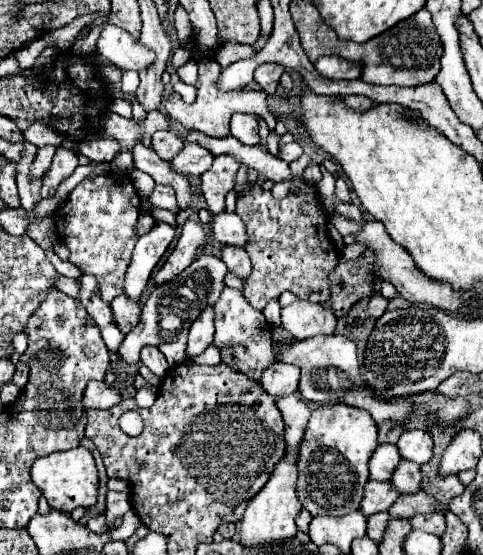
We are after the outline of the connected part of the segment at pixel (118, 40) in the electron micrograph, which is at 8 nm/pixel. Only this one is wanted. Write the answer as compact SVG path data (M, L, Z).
M108 18L102 24L96 48L102 58L120 66L122 70L142 70L148 66L148 62L152 62L152 50L140 46L140 42L134 40L126 30L112 26Z

